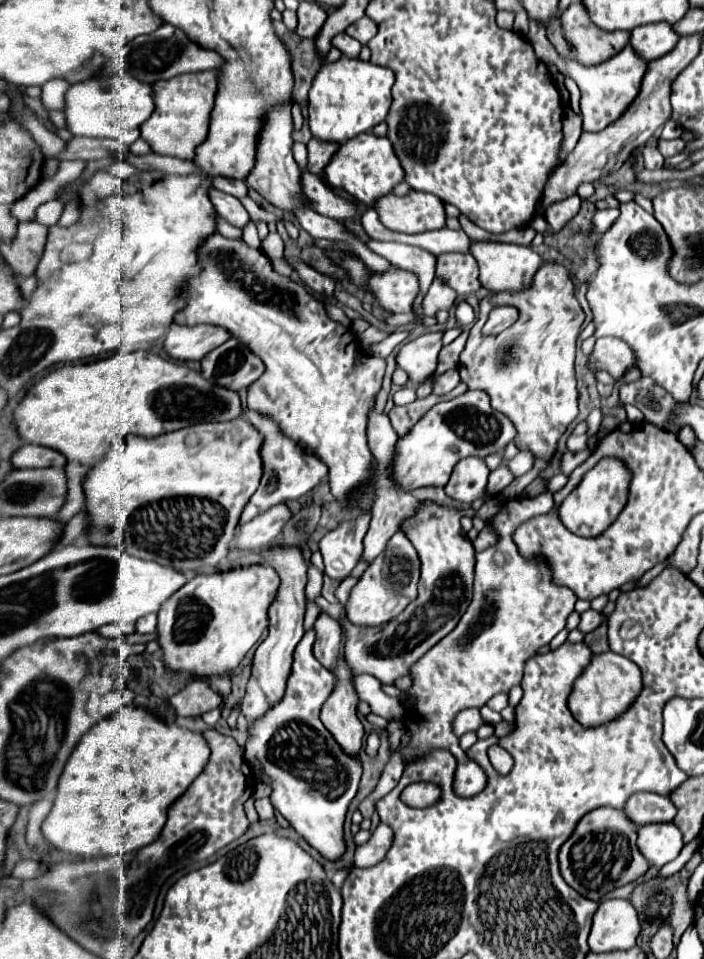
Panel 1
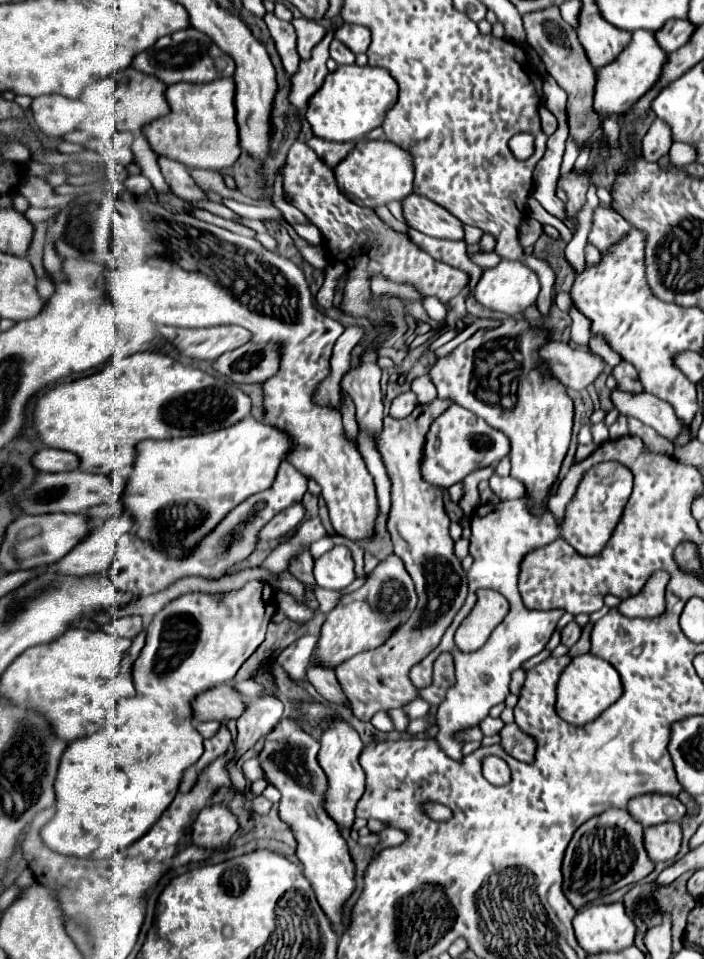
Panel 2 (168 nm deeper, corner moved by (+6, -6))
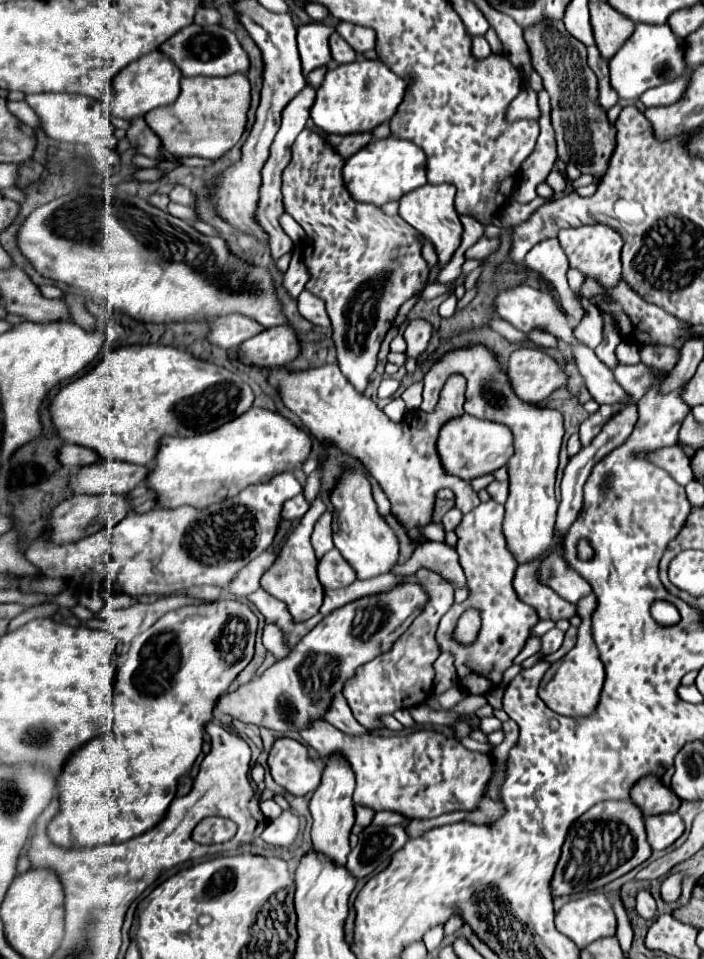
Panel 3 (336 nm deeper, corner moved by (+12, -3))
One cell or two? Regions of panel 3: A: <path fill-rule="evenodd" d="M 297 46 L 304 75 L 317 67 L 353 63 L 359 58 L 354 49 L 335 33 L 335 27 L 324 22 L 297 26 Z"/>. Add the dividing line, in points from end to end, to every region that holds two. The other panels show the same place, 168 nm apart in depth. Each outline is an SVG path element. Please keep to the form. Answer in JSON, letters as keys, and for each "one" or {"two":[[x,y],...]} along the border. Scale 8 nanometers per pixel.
{"A":{"two":[[334,31],[328,37],[328,48],[332,64]]}}

